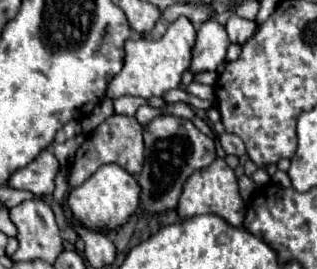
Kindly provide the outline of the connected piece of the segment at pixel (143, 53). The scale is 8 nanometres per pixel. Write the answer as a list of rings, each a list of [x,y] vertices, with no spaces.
[[[179,17],[167,27],[167,33],[159,41],[145,37],[131,37],[125,41],[125,63],[119,75],[111,79],[107,87],[109,99],[119,99],[123,95],[133,97],[161,97],[169,89],[179,87],[183,71],[191,65],[191,49],[195,45],[195,27],[187,17]]]

